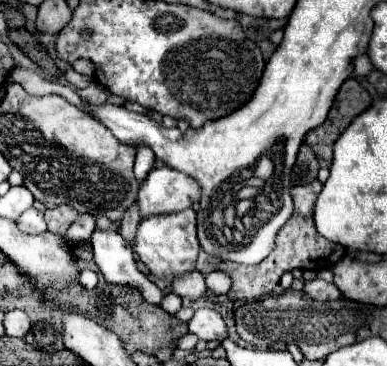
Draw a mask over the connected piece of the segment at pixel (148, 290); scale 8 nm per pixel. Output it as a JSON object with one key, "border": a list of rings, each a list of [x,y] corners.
{"border":[[[95,231],[91,237],[91,245],[93,245],[93,259],[107,283],[131,285],[143,291],[145,301],[159,305],[165,293],[137,269],[133,251],[119,233]]]}

